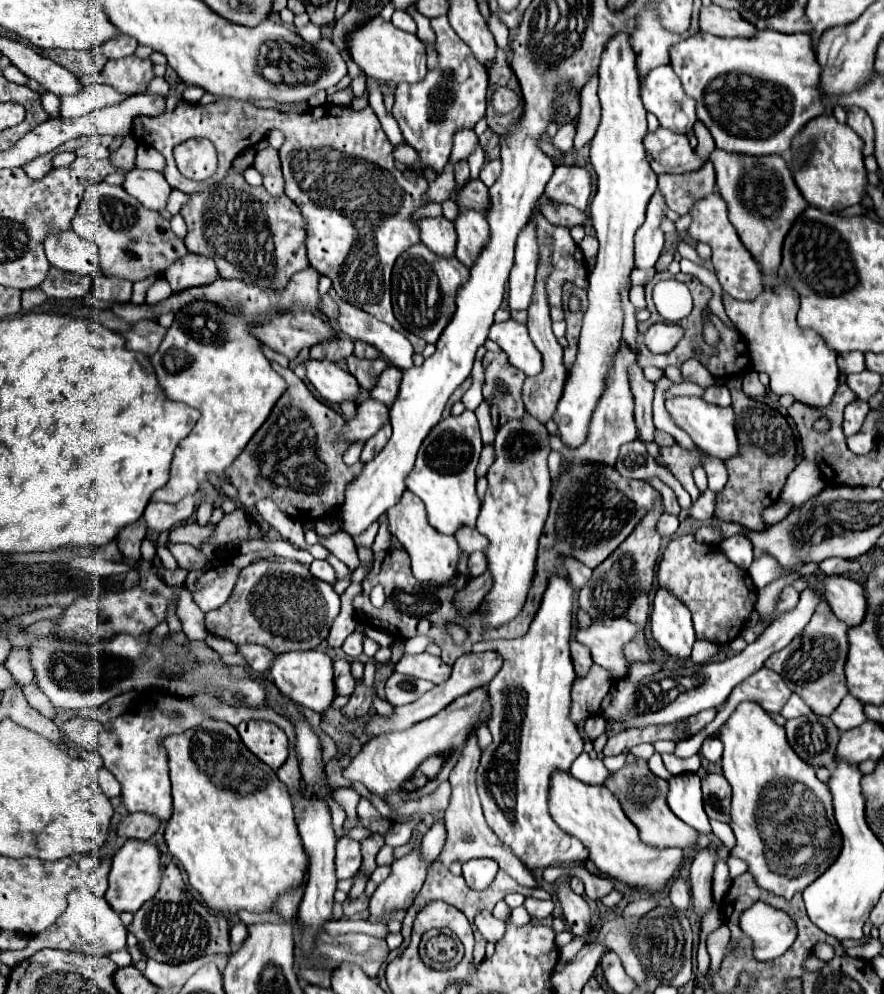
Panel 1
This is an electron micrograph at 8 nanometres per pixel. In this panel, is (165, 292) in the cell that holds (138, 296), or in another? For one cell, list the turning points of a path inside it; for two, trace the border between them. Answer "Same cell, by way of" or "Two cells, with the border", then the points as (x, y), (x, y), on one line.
Two cells, with the border (145, 302), (147, 290), (153, 285), (153, 282), (155, 282), (155, 277)

